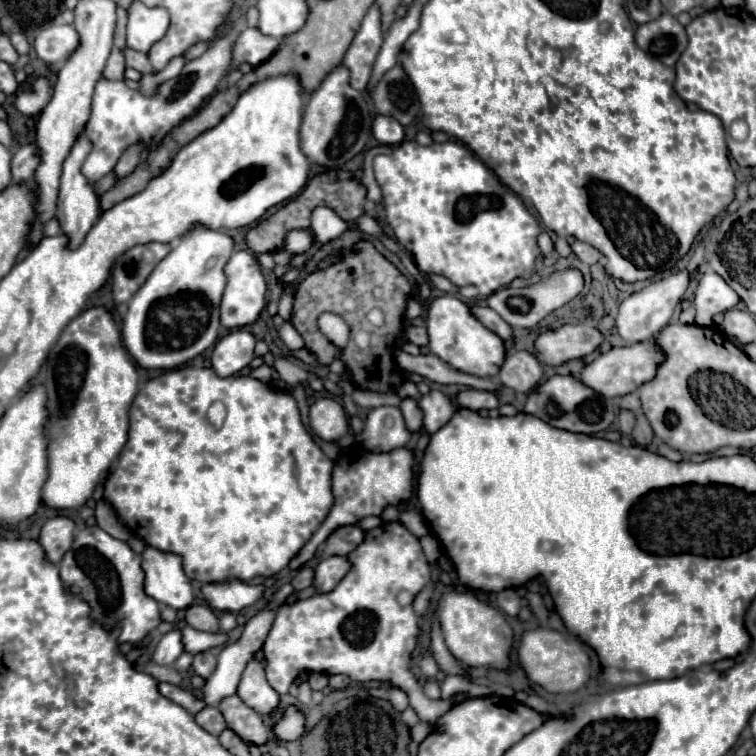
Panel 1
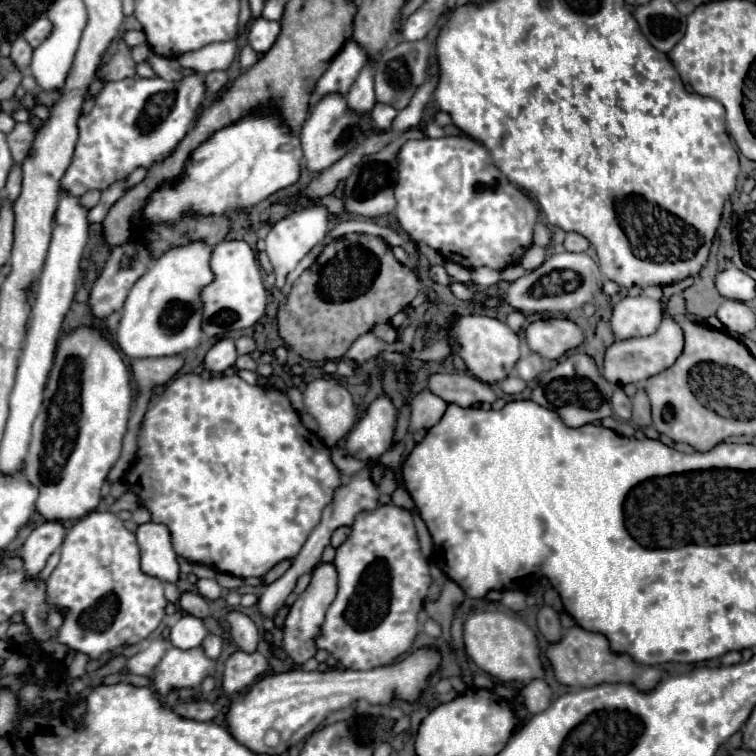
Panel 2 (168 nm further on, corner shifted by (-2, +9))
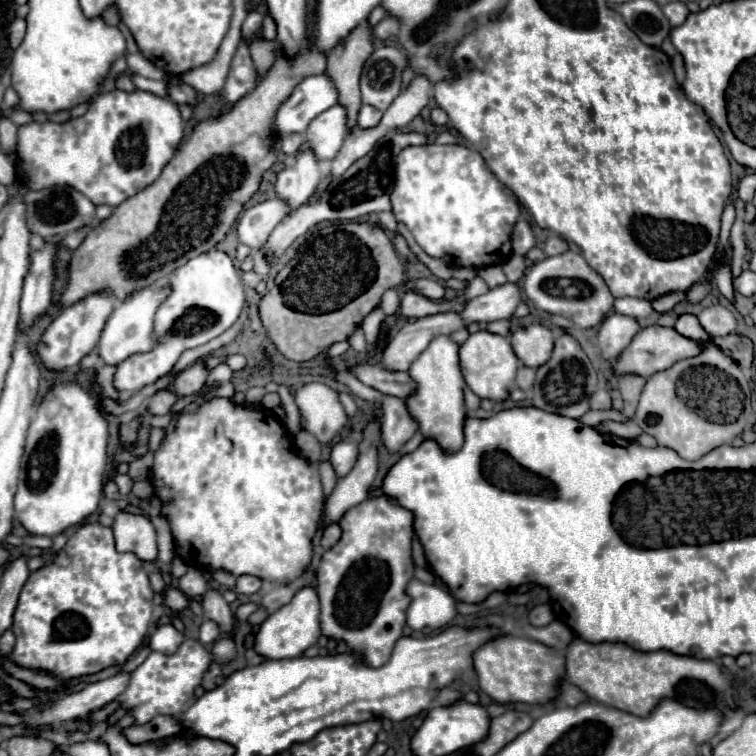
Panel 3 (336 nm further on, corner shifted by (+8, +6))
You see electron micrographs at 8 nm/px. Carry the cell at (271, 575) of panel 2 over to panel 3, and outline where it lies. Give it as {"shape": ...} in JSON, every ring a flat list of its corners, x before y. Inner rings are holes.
{"shape":[[240,576,240,578,236,580,234,592,250,596,250,594,258,592,258,590,260,590,260,586,262,586,262,580,260,580,260,578,256,578,256,576]]}

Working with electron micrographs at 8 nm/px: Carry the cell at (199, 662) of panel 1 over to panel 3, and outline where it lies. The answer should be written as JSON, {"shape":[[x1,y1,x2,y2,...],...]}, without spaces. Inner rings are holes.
{"shape":[[204,620,204,624,200,626,200,642,202,644,212,644,218,636,220,636,218,624,214,624,212,620]]}

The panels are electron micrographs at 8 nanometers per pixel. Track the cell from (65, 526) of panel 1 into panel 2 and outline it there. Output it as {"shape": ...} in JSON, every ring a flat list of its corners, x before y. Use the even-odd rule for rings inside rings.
{"shape":[[44,521,30,533,20,551,24,559,24,571,28,577,44,569,48,557,62,545,64,535,66,527,60,521]]}

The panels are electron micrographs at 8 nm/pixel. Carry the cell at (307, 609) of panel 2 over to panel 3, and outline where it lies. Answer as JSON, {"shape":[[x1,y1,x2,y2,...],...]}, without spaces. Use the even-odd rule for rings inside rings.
{"shape":[[302,588,300,592,296,592,296,596,292,598,292,602,288,602,286,606,282,606,278,612,270,614,258,634,256,634,256,642,254,642,254,650,256,654,264,656,266,660,282,660,282,658,298,658,302,656,302,652,310,646,314,646,320,638,320,604,318,604,318,594,312,588]]}

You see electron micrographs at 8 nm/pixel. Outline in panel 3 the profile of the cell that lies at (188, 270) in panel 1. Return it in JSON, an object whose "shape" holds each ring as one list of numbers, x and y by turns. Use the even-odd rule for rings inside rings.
{"shape":[[148,286,138,290,132,298,120,302,110,320,106,322,100,342,98,342,98,356,104,360,104,364,116,366,118,362,126,360,128,356,136,354,136,352,148,352,154,348,154,340,152,340,152,322,154,322,154,314,158,310,158,306,164,302,164,298,168,296,168,288,166,286]]}

